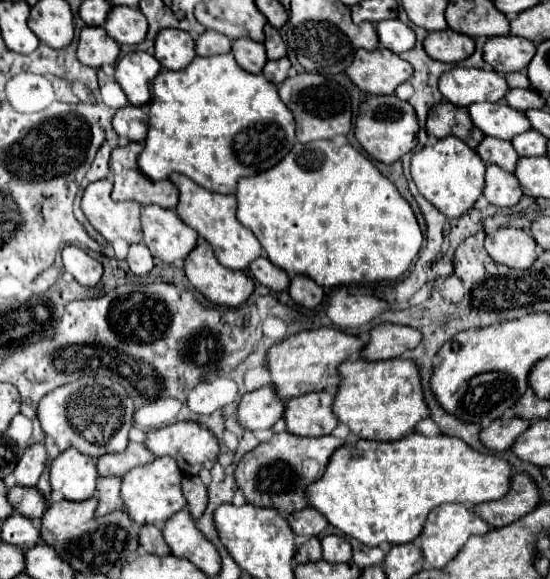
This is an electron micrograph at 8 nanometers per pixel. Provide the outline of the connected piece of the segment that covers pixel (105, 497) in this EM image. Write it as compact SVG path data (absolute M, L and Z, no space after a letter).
M100 477L98 479L98 509L96 515L106 515L116 509L124 509L120 499L120 477Z

